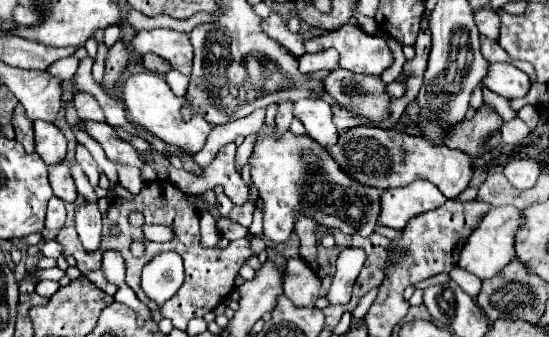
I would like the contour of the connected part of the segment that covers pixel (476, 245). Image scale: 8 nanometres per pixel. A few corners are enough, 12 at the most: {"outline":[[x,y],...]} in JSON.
{"outline":[[491,207],[459,267],[491,279],[515,257],[521,209]]}

